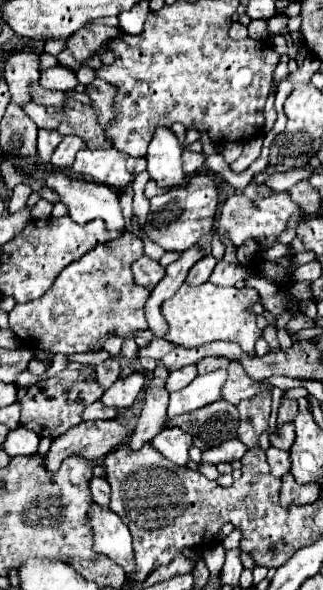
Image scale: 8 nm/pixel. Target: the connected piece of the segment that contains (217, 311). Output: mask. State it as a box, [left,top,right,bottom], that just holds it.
[161,282,261,356]

